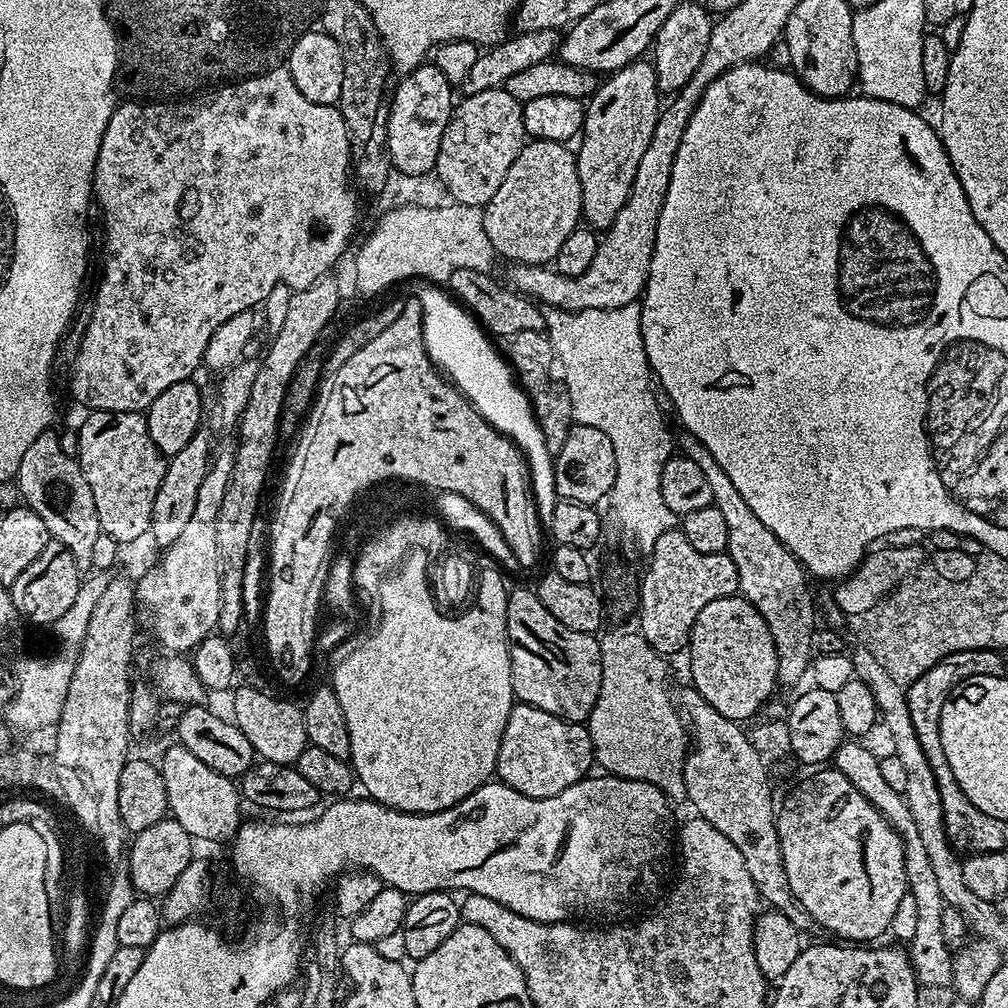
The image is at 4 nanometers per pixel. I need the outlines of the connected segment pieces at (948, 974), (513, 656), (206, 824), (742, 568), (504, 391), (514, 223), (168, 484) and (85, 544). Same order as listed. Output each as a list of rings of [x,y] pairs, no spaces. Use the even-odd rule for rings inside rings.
[[[864,742],[841,744],[834,757],[834,767],[837,772],[846,774],[850,782],[854,782],[858,791],[880,811],[885,822],[902,838],[908,883],[907,895],[914,898],[914,906],[918,909],[916,932],[914,938],[907,941],[906,951],[912,962],[912,968],[916,971],[917,981],[923,987],[925,984],[928,988],[948,988],[953,983],[954,954],[946,946],[946,937],[942,934],[942,910],[946,905],[934,870],[930,866],[930,857],[926,855],[922,838],[918,835],[918,826],[910,814],[910,806],[904,800],[904,793],[893,790],[882,778],[877,753],[872,753]]]
[[[513,587],[506,602],[512,695],[521,704],[538,706],[563,720],[587,721],[602,686],[600,641],[593,633],[562,626],[531,587]]]
[[[178,742],[173,743],[173,748],[165,750],[164,761],[159,761],[158,767],[162,774],[162,782],[166,782],[171,819],[182,822],[186,834],[190,834],[193,841],[224,839],[227,841],[235,837],[236,830],[242,823],[240,817],[242,796],[237,785],[229,777],[210,770],[206,762],[194,758],[194,754],[190,754],[190,750],[186,750]]]
[[[684,434],[678,444],[682,447],[683,455],[689,456],[694,462],[698,462],[698,470],[706,474],[706,482],[710,486],[712,502],[716,509],[723,515],[726,527],[730,530],[730,542],[728,543],[728,557],[738,566],[738,582],[740,583],[739,595],[751,602],[762,614],[766,626],[772,635],[772,641],[776,647],[776,679],[781,685],[796,684],[804,675],[810,672],[810,665],[814,660],[812,654],[812,640],[817,639],[816,614],[818,608],[814,603],[813,589],[808,589],[809,577],[806,569],[800,561],[790,554],[766,526],[762,526],[761,520],[754,515],[754,510],[746,506],[746,498],[738,494],[734,482],[726,475],[726,470],[714,462],[714,454],[698,442],[690,434]]]
[[[424,286],[418,293],[422,306],[424,345],[428,357],[480,411],[480,417],[486,423],[492,427],[504,424],[504,429],[500,432],[513,444],[520,440],[516,447],[524,444],[521,452],[528,448],[524,458],[527,460],[532,456],[528,461],[532,499],[536,501],[537,513],[547,518],[552,515],[552,505],[558,499],[554,486],[554,458],[548,453],[546,438],[542,438],[542,430],[532,413],[532,403],[528,401],[528,396],[520,387],[508,361],[500,355],[497,345],[486,335],[485,329],[447,291],[439,292],[436,288],[439,287]]]
[[[529,139],[523,150],[518,154],[518,158],[514,158],[514,166],[510,166],[510,170],[506,174],[506,178],[502,178],[502,186],[498,186],[494,198],[490,198],[490,202],[483,209],[484,225],[486,226],[486,238],[490,238],[490,246],[496,252],[497,257],[512,260],[513,265],[518,264],[538,264],[548,266],[555,261],[558,249],[562,246],[562,242],[566,242],[568,235],[581,223],[582,220],[582,182],[578,178],[578,166],[576,165],[575,151],[567,143],[559,144],[553,140],[533,140]]]
[[[201,430],[186,442],[183,450],[178,450],[167,461],[162,486],[158,486],[158,494],[154,497],[154,510],[152,511],[152,526],[150,529],[150,540],[157,549],[169,548],[186,530],[186,525],[190,518],[194,518],[194,510],[198,502],[198,486],[202,486],[202,478],[206,478],[210,457],[214,452],[214,443],[206,434],[207,431]]]
[[[42,430],[22,454],[19,462],[19,470],[16,472],[14,481],[18,486],[19,497],[23,503],[34,510],[44,521],[48,535],[51,539],[62,542],[72,554],[74,554],[75,564],[82,572],[92,568],[95,539],[100,537],[100,523],[95,509],[94,494],[91,493],[90,484],[86,481],[86,476],[81,469],[79,461],[70,455],[66,455],[62,450],[59,433],[53,430]]]

